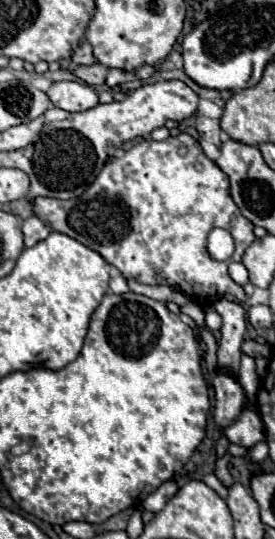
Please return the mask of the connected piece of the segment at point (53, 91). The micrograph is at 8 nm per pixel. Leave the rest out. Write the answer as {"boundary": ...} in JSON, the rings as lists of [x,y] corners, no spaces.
{"boundary":[[[53,82],[45,94],[53,102],[53,106],[67,112],[83,112],[99,104],[95,90],[81,82]]]}

